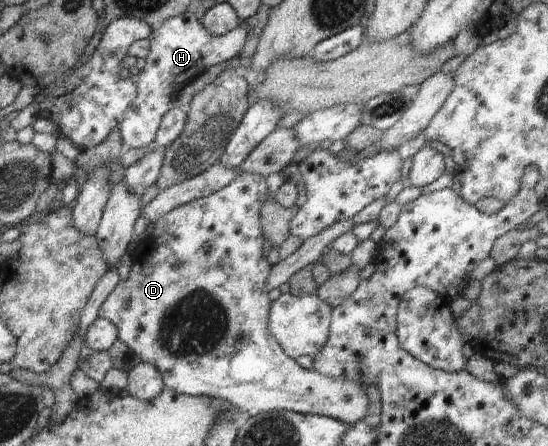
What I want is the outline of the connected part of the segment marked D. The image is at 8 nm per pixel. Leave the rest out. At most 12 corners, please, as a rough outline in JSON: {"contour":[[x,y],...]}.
{"contour":[[244,173],[163,214],[98,311],[177,393],[362,421],[268,328]]}

